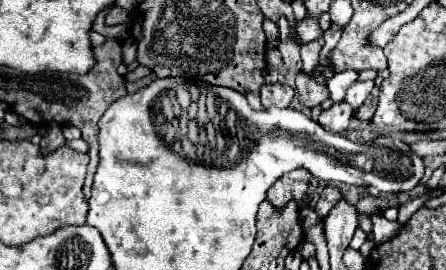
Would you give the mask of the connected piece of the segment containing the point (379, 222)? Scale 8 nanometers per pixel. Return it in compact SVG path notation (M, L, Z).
M377 213L373 219L373 237L375 237L375 245L379 245L381 241L387 241L389 237L395 237L399 233L399 229L403 227L399 221L387 221L381 213Z

